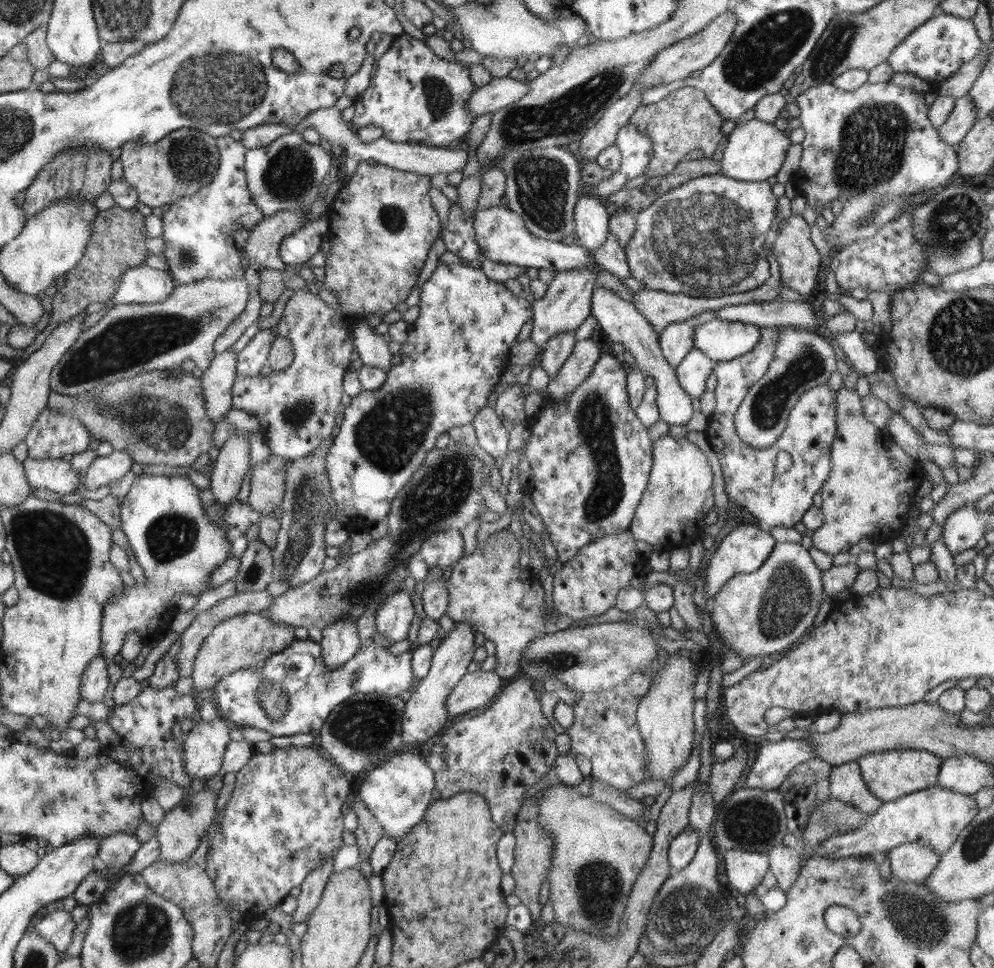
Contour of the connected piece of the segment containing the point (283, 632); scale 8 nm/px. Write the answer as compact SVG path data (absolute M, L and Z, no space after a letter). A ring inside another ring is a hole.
M262 611L260 613L244 612L219 622L207 638L204 638L204 642L195 656L191 674L194 690L199 692L206 688L212 689L220 682L221 678L236 670L258 668L259 671L267 658L295 642L295 628L296 626L292 624L269 620Z

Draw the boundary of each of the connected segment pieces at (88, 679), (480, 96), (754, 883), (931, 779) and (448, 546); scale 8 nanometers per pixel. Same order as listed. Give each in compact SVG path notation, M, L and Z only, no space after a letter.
M102 655L94 657L89 665L82 673L81 685L79 691L81 698L88 702L102 702L106 692L108 692L108 684L110 679L107 673L108 660Z
M502 75L493 76L486 86L476 88L471 94L467 109L475 120L478 116L488 114L488 112L496 113L497 110L511 107L513 102L524 98L528 93L528 81Z
M723 850L724 868L730 884L743 894L761 889L761 883L770 870L768 854L752 853L744 850Z
M900 749L878 751L858 757L861 775L867 789L883 802L890 802L904 795L937 784L939 766L944 758L925 750Z
M456 529L437 530L422 542L419 555L429 567L440 566L444 570L464 558L461 532Z

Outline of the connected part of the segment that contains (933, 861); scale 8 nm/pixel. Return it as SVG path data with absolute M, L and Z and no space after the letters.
M908 843L892 848L888 853L892 875L908 881L925 882L936 869L940 855L936 851L922 847L920 844Z

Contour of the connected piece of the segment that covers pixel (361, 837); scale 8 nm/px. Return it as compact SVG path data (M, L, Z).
M357 796L354 803L351 804L352 809L355 810L358 819L358 826L354 834L357 848L360 850L360 859L362 862L370 859L372 850L378 840L385 835L383 826L376 820L376 817L368 810L368 807L362 802L362 799Z

